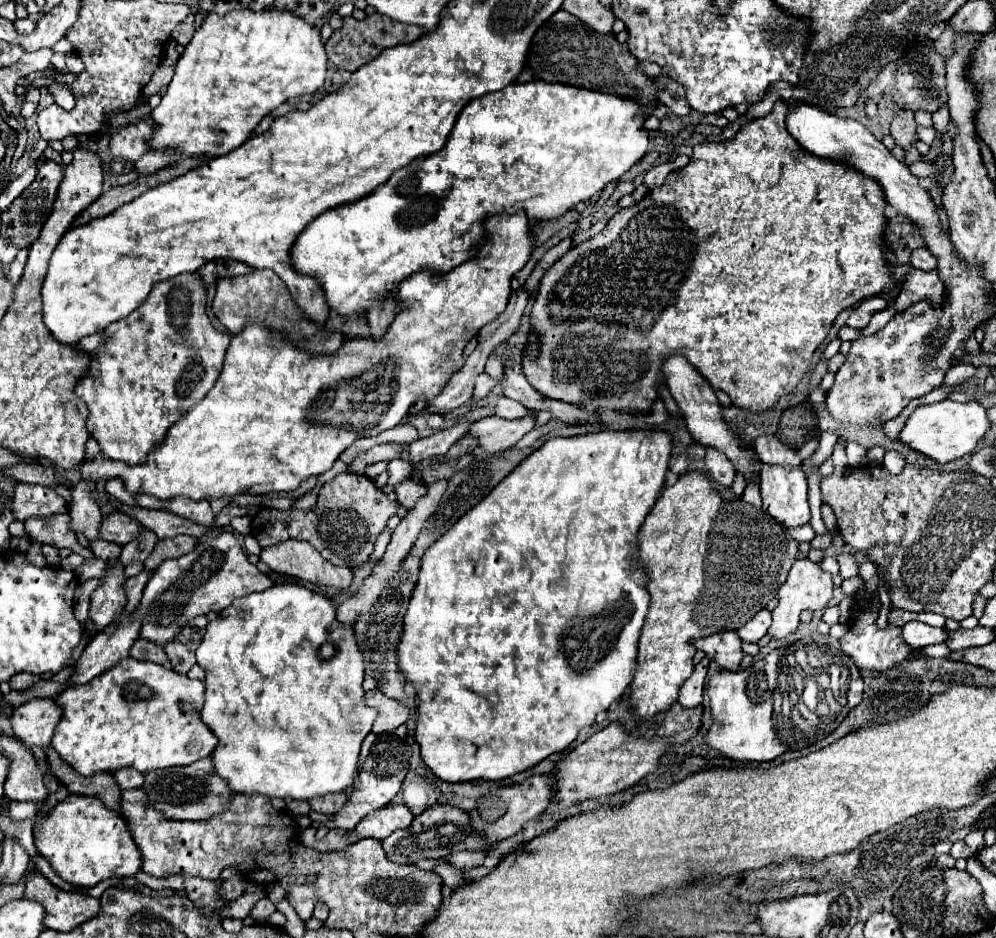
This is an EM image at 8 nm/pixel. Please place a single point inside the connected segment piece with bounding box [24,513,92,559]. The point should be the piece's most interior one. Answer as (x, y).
(55, 531)

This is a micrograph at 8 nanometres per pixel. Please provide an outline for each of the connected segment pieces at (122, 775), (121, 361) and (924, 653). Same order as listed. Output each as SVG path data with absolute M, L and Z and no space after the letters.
M132 767L118 769L118 771L114 773L114 777L116 777L116 781L118 781L118 785L120 785L122 789L142 787L142 783L144 783L144 775L142 775L142 773L138 773L138 771L136 771L136 769L132 769Z
M182 273L172 279L160 281L152 287L144 305L140 305L128 317L110 323L104 329L104 343L92 351L88 371L78 381L74 393L88 405L88 431L96 437L100 451L126 465L138 465L146 459L148 451L160 443L170 425L174 425L182 413L190 411L218 381L224 355L230 345L230 335L218 331L206 313L206 287L202 275Z
M938 643L938 645L928 645L928 647L922 647L918 651L920 657L948 657L950 655L950 649L944 645L944 643Z

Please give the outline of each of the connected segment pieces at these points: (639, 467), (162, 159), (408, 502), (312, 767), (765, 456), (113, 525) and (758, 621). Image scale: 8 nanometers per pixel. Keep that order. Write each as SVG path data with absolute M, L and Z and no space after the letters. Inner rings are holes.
M600 431L580 437L552 437L538 451L534 451L494 493L488 493L454 529L440 537L422 557L418 585L414 587L408 611L404 615L404 633L398 643L398 669L412 683L418 695L418 723L414 739L420 745L424 763L442 781L458 783L472 779L504 779L514 773L526 771L546 759L552 753L564 751L580 733L584 725L592 725L600 711L606 711L612 701L620 699L632 683L636 667L636 645L648 613L648 577L636 557L636 569L632 555L636 555L636 535L654 507L658 493L664 487L668 471L672 439L664 431ZM484 559L484 571L476 573L476 563Z
M148 151L138 161L134 161L134 169L138 175L152 175L166 167L172 161L172 151Z
M406 481L406 485L396 485L396 495L398 503L404 505L406 509L414 509L416 501L426 495L426 485L418 485L414 481Z
M274 585L262 593L254 593L250 597L242 597L234 601L230 607L218 613L214 621L208 623L206 635L196 651L198 665L206 673L206 705L200 713L200 719L214 731L214 735L220 739L218 747L212 753L216 773L228 781L230 789L236 793L264 793L268 797L292 797L292 799L304 799L310 801L314 797L322 797L326 793L342 793L354 787L356 783L356 763L360 755L360 745L364 737L370 733L370 727L374 723L374 709L366 709L364 703L364 663L362 653L356 645L354 629L350 625L338 625L336 621L336 609L330 599L312 593L306 587L300 585Z
M762 435L754 441L754 449L758 457L762 457L762 463L768 465L780 465L784 469L794 469L796 465L802 463L802 459L792 451L790 447L782 445L774 435Z
M116 511L112 515L108 515L102 525L100 525L100 537L104 541L110 541L110 543L118 543L118 545L126 545L130 541L134 541L140 531L144 527L140 525L138 519L122 513L122 511Z
M762 609L758 611L748 623L744 623L740 629L738 629L738 635L742 641L748 641L748 643L756 643L758 639L762 639L766 635L770 627L770 611L768 609Z

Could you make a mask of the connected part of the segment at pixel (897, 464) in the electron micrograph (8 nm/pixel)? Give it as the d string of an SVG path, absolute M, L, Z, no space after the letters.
M888 451L884 455L884 463L882 463L892 475L898 475L904 469L904 459L896 453L896 451Z

